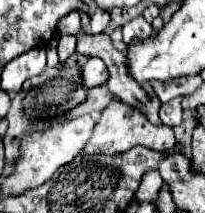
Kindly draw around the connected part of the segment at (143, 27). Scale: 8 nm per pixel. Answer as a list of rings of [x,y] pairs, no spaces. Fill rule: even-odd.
[[[137,17],[133,21],[129,21],[127,25],[123,25],[123,41],[129,45],[133,39],[149,39],[153,33],[151,25],[143,19],[143,17]]]

